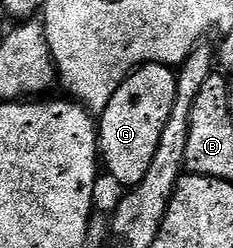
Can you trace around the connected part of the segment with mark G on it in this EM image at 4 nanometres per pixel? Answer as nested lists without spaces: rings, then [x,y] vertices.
[[[143,65],[134,69],[111,95],[111,103],[99,115],[99,157],[109,173],[124,187],[138,185],[159,151],[163,127],[175,107],[177,74],[167,65]]]

